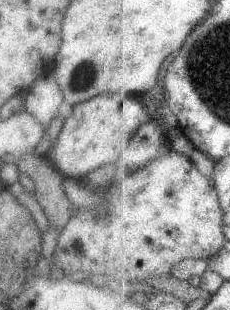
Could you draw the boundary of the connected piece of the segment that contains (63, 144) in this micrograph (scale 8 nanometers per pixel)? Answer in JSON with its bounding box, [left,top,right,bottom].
[48,93,150,181]

